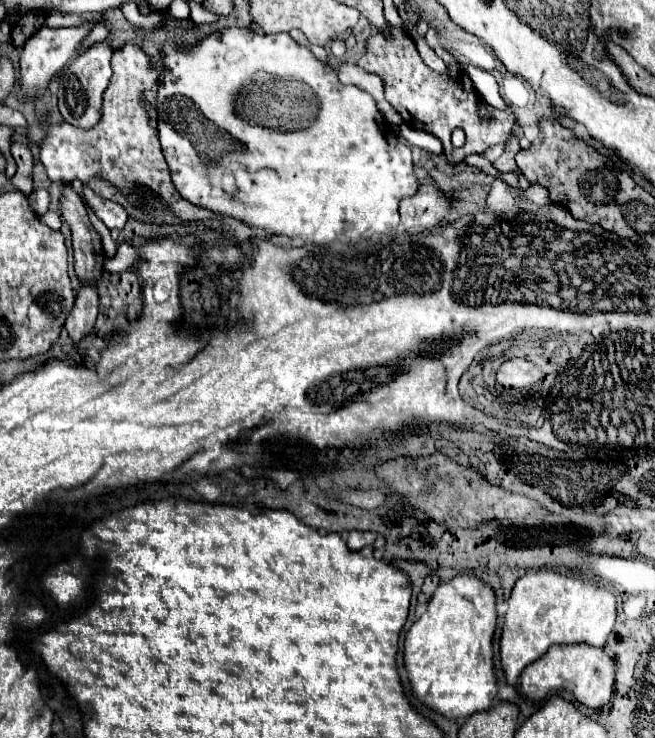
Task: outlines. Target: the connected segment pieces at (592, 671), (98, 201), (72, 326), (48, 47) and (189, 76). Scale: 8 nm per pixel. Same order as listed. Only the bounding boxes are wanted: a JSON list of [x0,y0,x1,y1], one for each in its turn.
[[519,645,615,711],[83,187,127,230],[65,285,99,343],[19,15,107,103],[155,27,419,247]]

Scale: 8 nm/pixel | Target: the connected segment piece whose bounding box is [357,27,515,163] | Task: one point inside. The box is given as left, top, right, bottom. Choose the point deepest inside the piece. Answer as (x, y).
(436, 103)

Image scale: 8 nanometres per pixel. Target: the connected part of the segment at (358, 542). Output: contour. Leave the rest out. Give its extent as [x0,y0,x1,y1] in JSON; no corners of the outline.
[347,531,375,551]

